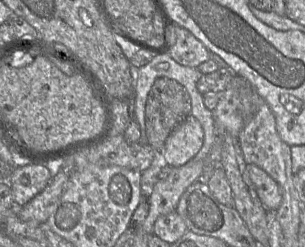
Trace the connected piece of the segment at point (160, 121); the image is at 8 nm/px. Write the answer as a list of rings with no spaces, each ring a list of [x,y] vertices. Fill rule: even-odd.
[[[168,77],[157,78],[147,97],[145,130],[147,142],[162,152],[173,129],[191,114],[191,100],[185,87]]]

